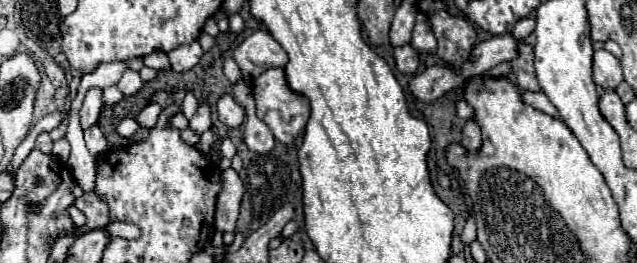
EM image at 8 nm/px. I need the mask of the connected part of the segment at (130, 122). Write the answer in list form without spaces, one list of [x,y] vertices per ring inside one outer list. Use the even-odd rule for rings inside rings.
[[[123,117],[123,119],[117,123],[117,127],[115,127],[117,135],[121,135],[123,139],[133,137],[139,129],[141,129],[141,125],[139,125],[139,121],[137,121],[135,117]]]

